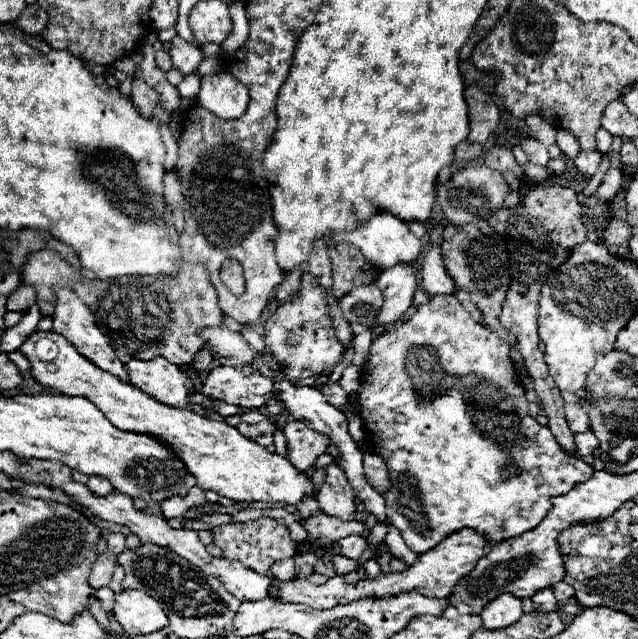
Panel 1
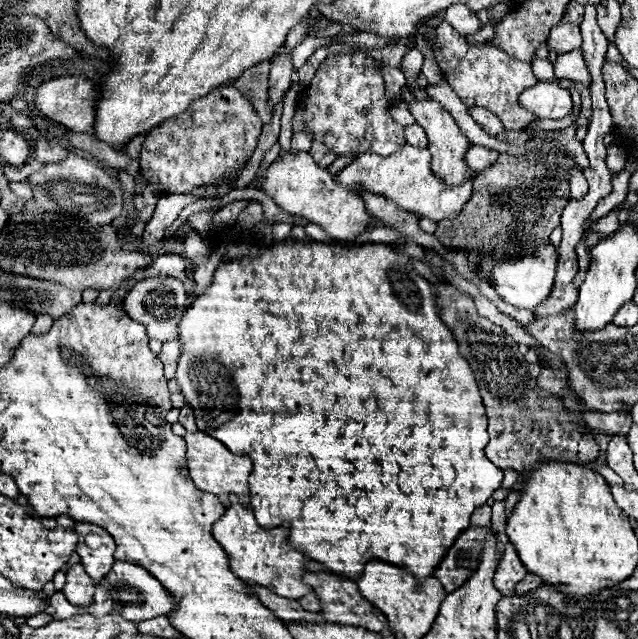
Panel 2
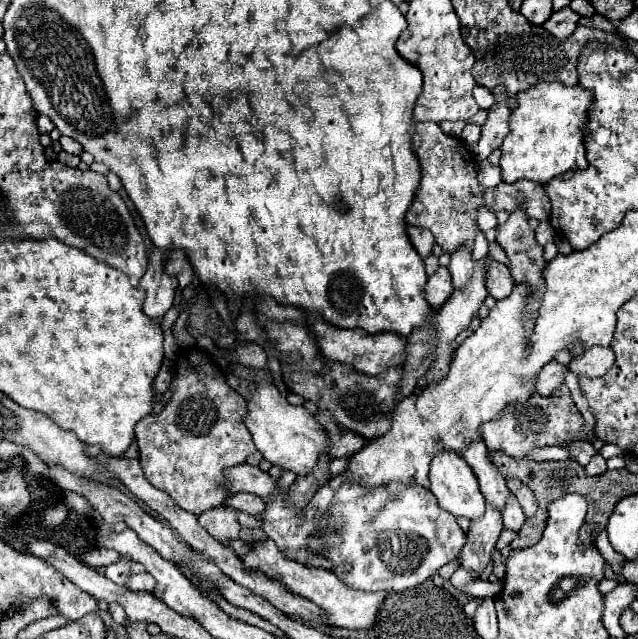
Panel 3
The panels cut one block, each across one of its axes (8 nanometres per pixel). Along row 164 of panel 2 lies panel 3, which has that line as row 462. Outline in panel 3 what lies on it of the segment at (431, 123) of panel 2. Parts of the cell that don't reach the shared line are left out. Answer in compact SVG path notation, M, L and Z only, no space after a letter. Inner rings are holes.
M440 452L434 456L430 464L430 490L436 496L440 508L448 510L452 516L464 516L470 520L476 520L484 516L486 512L486 502L482 498L482 492L478 488L478 478L474 470L466 464L466 460L454 452Z

